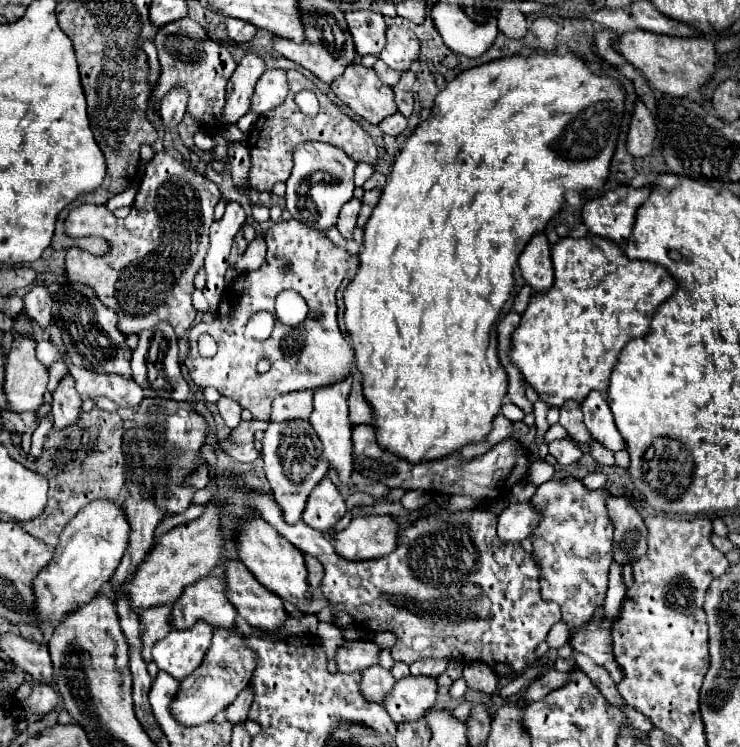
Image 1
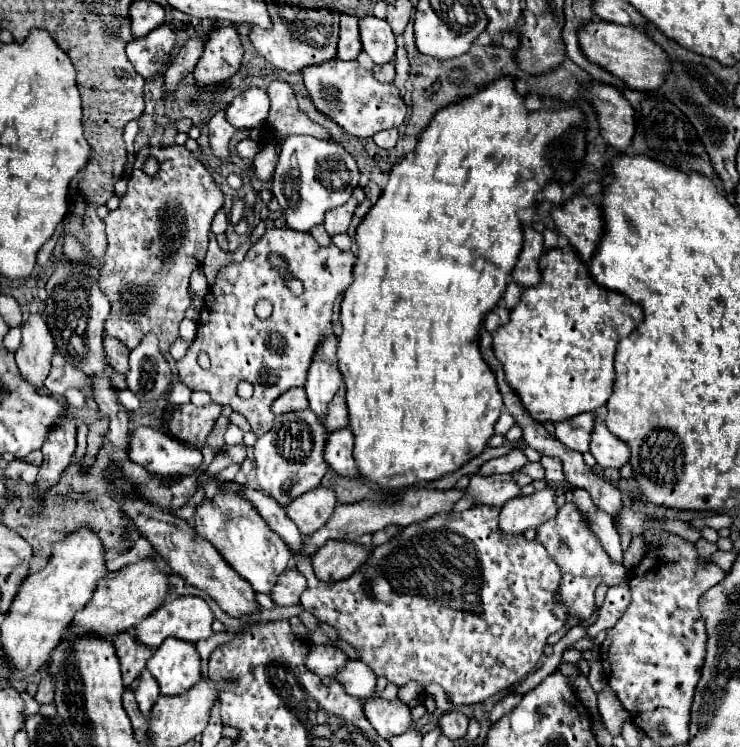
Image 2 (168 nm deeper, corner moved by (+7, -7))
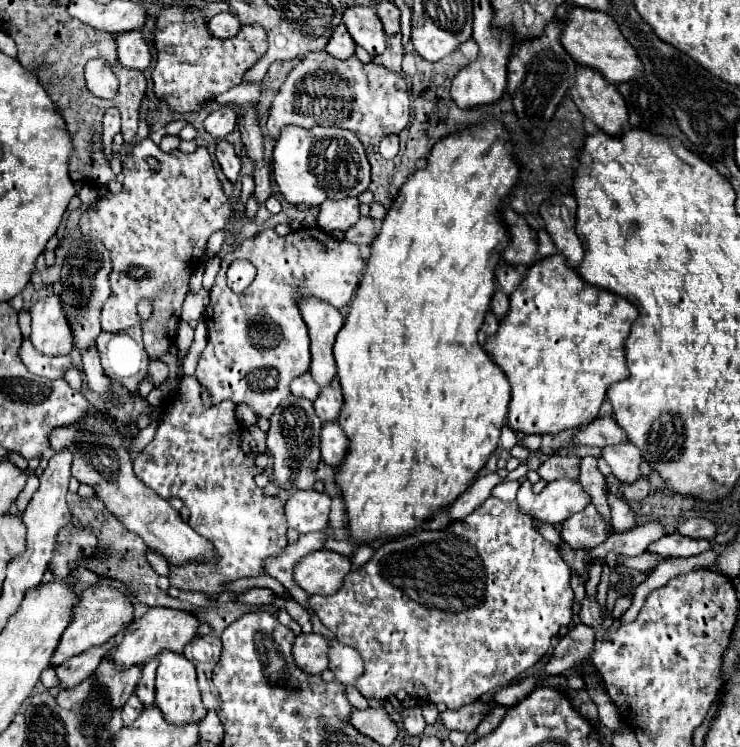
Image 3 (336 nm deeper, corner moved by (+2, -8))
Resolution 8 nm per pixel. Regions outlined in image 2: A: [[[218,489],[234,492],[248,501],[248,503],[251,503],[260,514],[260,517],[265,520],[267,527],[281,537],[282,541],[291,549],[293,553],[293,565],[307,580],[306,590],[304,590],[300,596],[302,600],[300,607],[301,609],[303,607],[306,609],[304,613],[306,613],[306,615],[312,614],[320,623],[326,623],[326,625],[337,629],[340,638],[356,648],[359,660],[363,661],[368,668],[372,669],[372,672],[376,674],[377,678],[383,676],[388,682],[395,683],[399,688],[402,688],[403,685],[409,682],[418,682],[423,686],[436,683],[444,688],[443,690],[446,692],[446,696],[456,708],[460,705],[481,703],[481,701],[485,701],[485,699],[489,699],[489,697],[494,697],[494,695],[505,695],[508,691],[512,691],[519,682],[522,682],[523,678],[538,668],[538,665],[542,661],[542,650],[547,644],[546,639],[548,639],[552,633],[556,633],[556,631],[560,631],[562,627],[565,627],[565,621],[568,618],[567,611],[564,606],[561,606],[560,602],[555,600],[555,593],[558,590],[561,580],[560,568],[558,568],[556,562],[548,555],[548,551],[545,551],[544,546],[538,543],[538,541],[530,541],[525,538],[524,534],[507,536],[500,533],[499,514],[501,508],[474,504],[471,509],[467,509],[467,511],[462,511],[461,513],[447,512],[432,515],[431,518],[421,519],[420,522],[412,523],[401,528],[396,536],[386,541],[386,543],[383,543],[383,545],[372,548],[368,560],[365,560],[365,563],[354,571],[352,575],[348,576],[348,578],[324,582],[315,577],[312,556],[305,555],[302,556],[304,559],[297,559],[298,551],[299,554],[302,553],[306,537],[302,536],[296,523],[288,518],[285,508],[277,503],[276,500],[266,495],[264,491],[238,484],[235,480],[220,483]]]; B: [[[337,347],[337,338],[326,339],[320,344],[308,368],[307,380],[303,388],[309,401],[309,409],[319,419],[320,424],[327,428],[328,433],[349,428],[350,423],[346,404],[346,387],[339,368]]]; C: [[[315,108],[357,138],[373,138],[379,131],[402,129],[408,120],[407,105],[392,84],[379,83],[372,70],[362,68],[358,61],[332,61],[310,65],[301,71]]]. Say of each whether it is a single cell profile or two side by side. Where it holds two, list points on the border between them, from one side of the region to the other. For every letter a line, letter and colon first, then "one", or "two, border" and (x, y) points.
A: one
B: two, border (343, 385), (337, 390), (327, 405), (324, 418), (325, 425)
C: one

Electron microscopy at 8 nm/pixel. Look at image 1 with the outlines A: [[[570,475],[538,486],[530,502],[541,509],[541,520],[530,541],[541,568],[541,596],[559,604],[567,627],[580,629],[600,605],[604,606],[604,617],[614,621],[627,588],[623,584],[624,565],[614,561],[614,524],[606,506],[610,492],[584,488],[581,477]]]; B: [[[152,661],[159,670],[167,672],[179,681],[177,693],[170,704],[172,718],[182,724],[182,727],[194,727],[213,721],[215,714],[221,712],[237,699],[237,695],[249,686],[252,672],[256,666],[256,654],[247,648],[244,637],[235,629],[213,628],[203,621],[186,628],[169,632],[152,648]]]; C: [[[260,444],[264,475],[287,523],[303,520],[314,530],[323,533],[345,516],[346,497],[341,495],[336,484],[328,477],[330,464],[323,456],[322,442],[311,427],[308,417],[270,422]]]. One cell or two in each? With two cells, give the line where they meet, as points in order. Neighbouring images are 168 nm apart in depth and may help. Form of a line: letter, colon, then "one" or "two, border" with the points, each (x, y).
A: two, border (613, 560), (609, 567), (603, 604)
B: two, border (214, 628), (206, 654), (195, 669), (179, 681)
C: two, border (327, 477), (308, 494), (300, 516), (302, 519)

